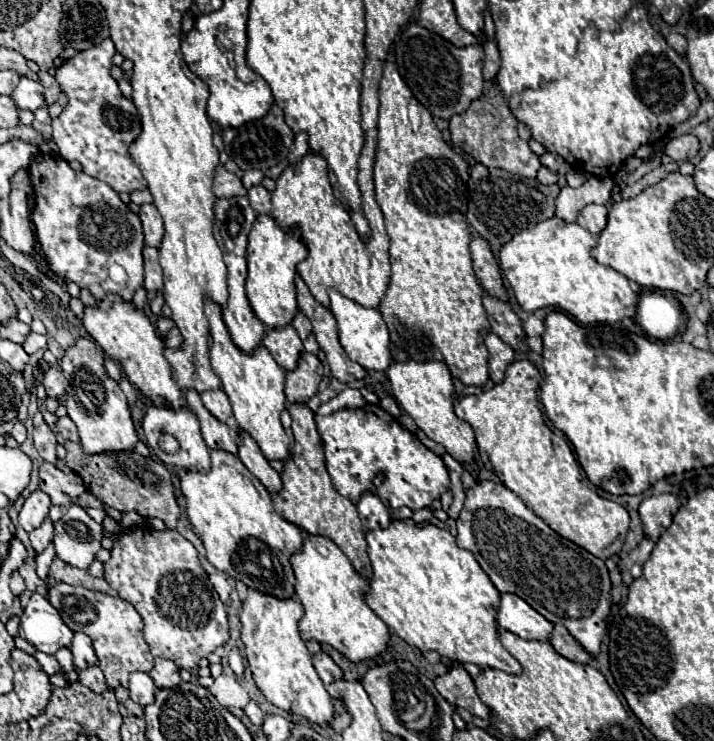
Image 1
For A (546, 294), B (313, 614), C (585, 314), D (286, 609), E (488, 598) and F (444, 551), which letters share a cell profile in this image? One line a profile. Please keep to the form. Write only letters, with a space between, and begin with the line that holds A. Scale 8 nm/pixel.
A C
B
D
E F

